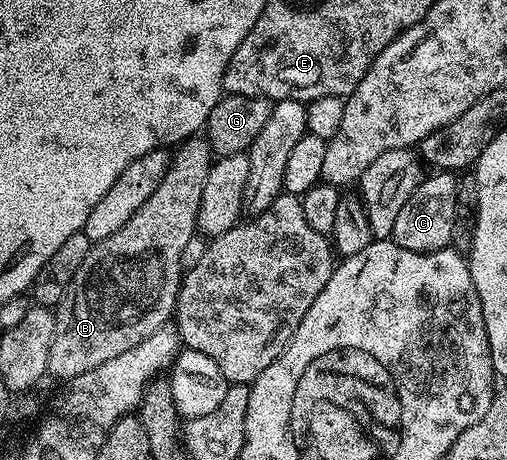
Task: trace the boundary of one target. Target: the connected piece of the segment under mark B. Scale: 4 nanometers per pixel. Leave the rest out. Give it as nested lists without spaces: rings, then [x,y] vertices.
[[[196,135],[180,141],[170,154],[165,175],[161,183],[157,183],[153,195],[149,195],[149,199],[137,207],[125,227],[113,231],[109,239],[92,244],[89,255],[85,255],[85,263],[77,275],[73,275],[55,309],[53,347],[49,347],[47,364],[47,372],[52,378],[70,379],[85,371],[93,371],[93,367],[101,367],[101,363],[129,351],[129,347],[137,347],[137,343],[149,339],[153,331],[162,329],[172,320],[175,301],[179,297],[179,283],[185,272],[183,252],[189,239],[197,233],[201,191],[205,191],[205,179],[209,179],[212,164],[213,150],[206,136]]]

